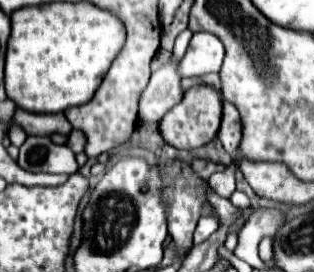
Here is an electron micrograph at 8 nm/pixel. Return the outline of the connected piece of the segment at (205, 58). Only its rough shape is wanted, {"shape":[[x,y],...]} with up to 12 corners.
{"shape":[[195,32],[179,64],[183,78],[219,72],[215,34]]}

